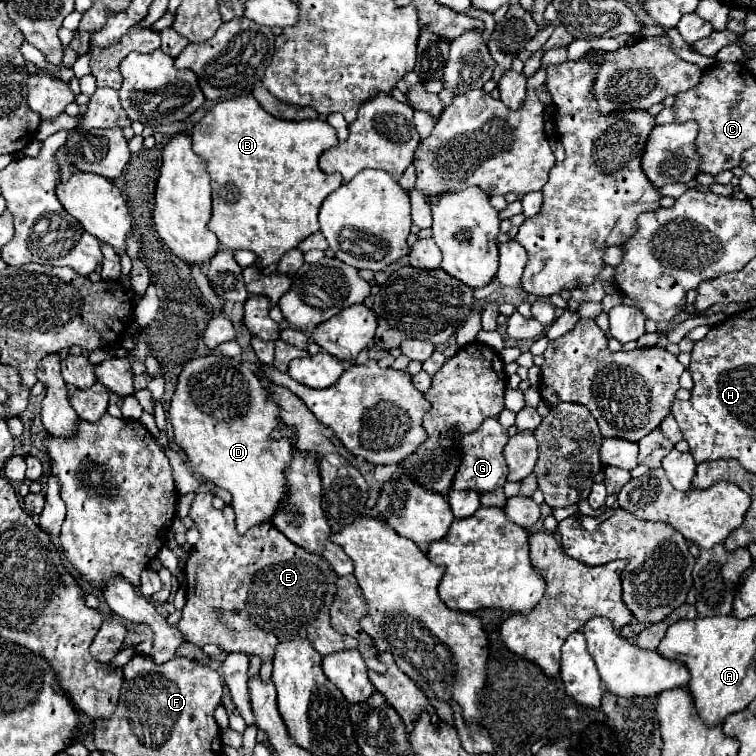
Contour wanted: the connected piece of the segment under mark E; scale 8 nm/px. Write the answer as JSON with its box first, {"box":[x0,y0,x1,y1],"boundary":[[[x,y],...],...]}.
{"box":[178,490,358,660],"boundary":[[[200,490],[190,508],[190,518],[198,524],[200,540],[192,548],[190,558],[184,566],[188,590],[178,628],[186,636],[186,640],[196,646],[216,644],[222,646],[224,652],[246,652],[248,656],[256,654],[262,660],[274,656],[278,642],[294,638],[310,640],[314,650],[322,656],[346,648],[358,648],[358,642],[354,638],[342,636],[330,626],[330,604],[336,588],[336,572],[330,568],[330,564],[322,556],[306,552],[300,546],[292,544],[270,522],[258,524],[258,528],[250,528],[250,532],[246,534],[238,534],[232,506],[216,510],[212,506],[212,498],[214,496],[208,490]]]}

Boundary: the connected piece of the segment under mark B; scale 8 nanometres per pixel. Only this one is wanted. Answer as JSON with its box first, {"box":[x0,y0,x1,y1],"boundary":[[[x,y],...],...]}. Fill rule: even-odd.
{"box":[192,94,343,266],"boundary":[[[252,94],[218,102],[192,128],[192,150],[206,162],[212,184],[212,218],[208,228],[218,236],[220,246],[230,250],[254,252],[262,266],[270,266],[288,250],[296,248],[304,238],[314,234],[318,224],[318,210],[324,198],[343,183],[339,173],[324,174],[318,168],[318,158],[328,148],[336,146],[334,128],[324,120],[286,122],[270,116]]]}

